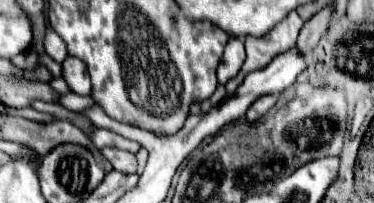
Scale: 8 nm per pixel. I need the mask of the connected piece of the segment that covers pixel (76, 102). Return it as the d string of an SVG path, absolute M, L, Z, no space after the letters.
M65 93L61 95L61 105L67 107L67 109L73 109L73 111L85 111L89 107L95 107L95 99L91 99L91 95L87 97L81 97L77 93Z

